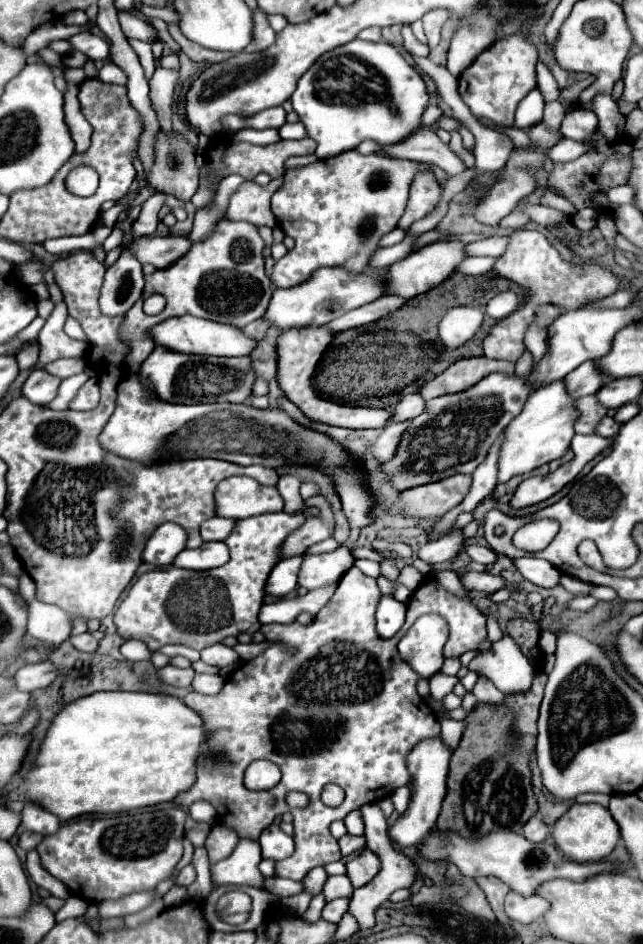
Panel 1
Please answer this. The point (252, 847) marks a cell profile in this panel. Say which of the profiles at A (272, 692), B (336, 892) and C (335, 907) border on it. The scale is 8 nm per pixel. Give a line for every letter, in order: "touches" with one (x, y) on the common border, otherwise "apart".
A: touches (248, 839)
B: apart
C: apart

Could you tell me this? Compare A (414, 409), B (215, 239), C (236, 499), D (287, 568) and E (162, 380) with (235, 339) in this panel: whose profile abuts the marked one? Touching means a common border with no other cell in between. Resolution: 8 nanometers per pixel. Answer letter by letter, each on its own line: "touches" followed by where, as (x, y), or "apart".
A: apart
B: touches (190, 315)
C: apart
D: apart
E: touches (200, 353)

